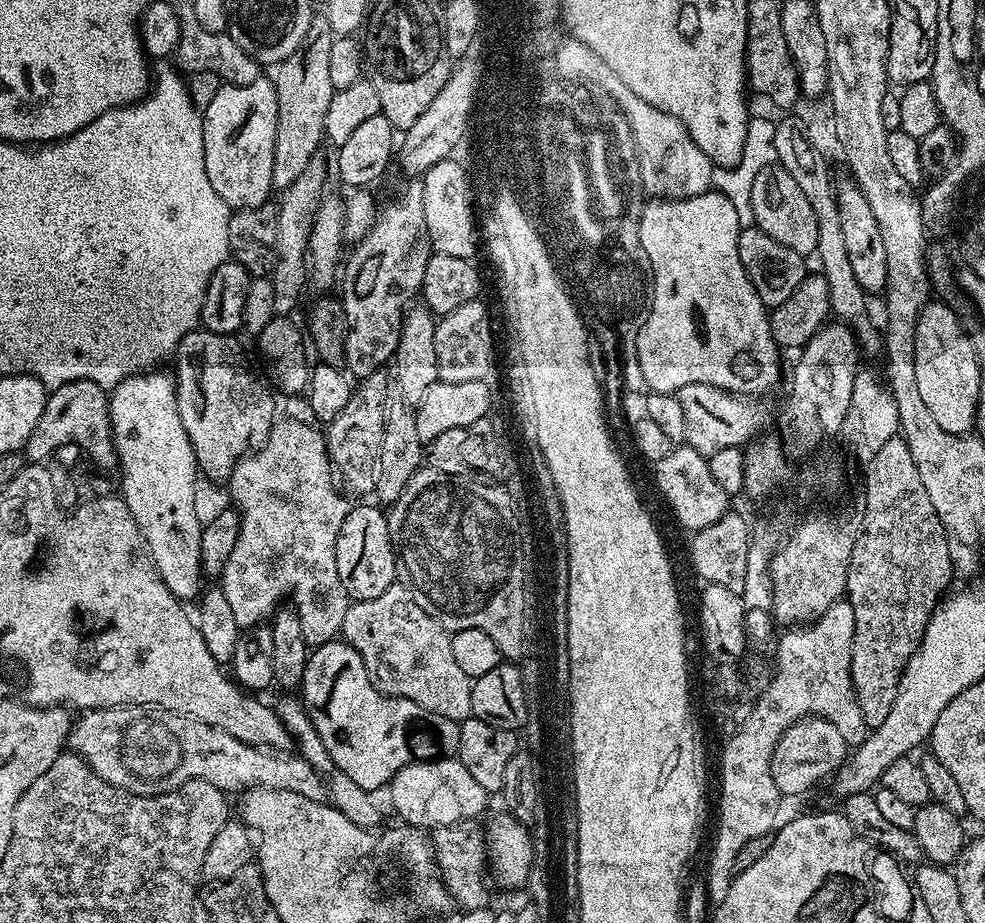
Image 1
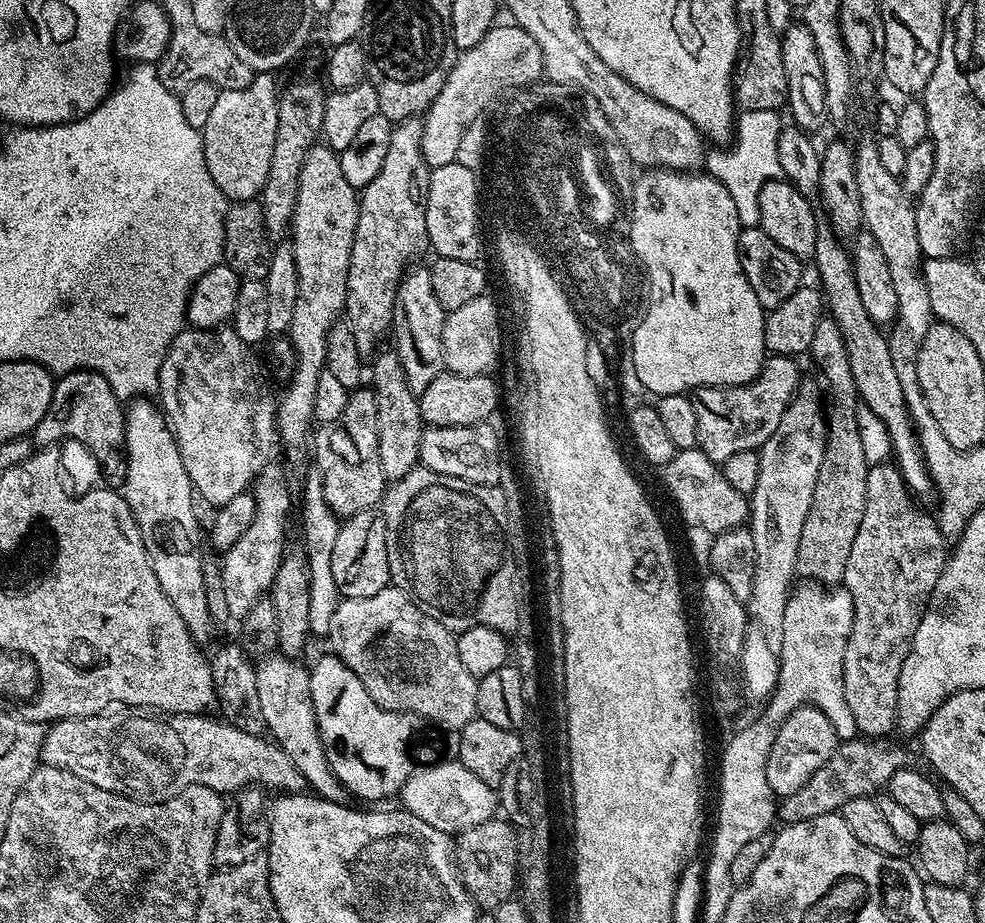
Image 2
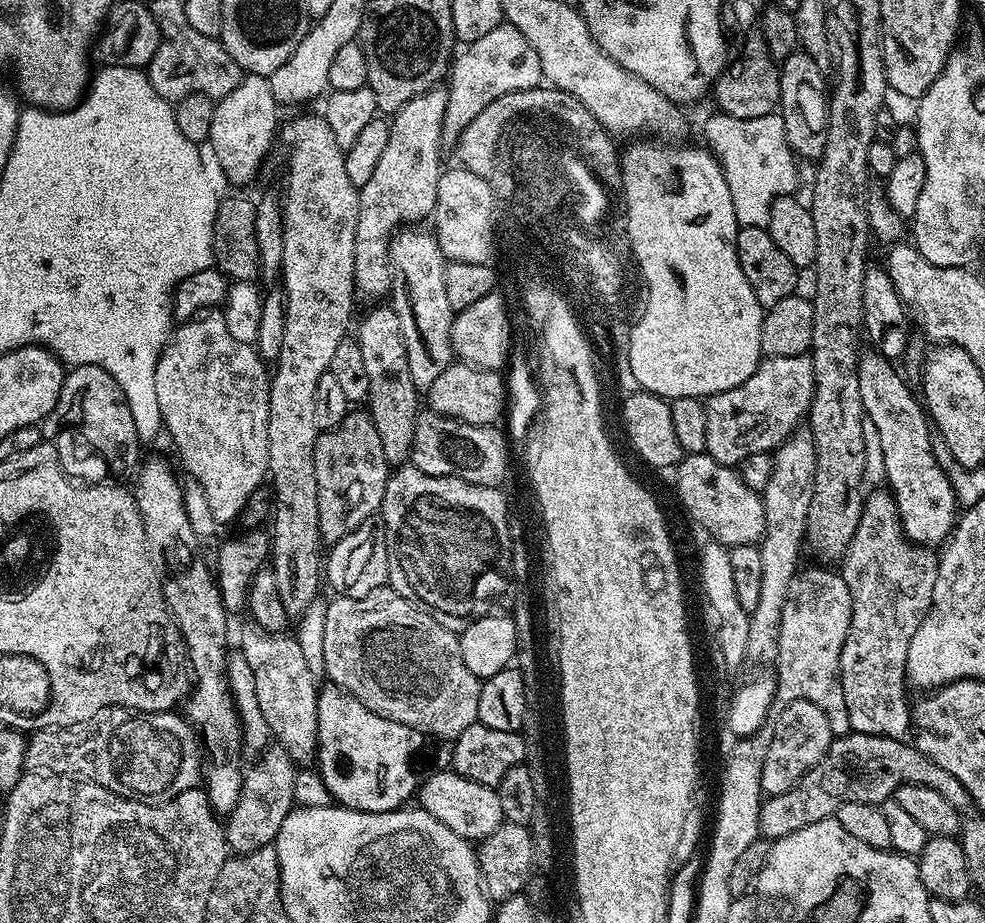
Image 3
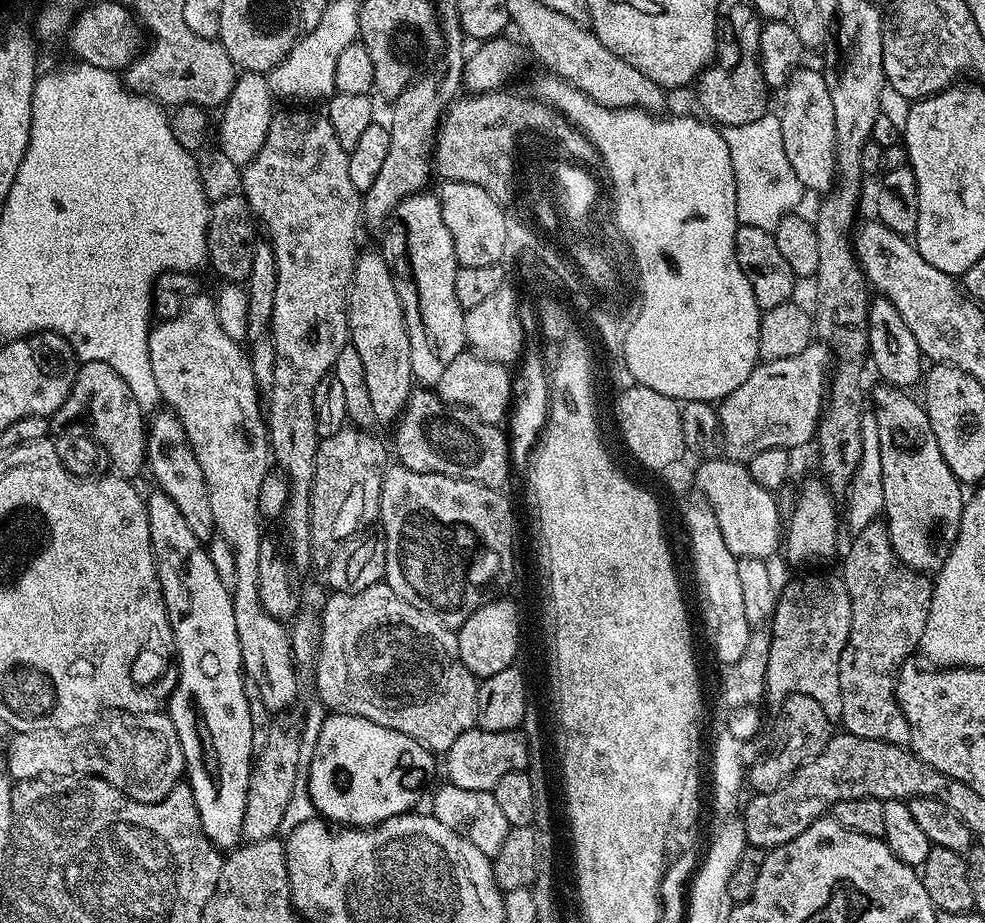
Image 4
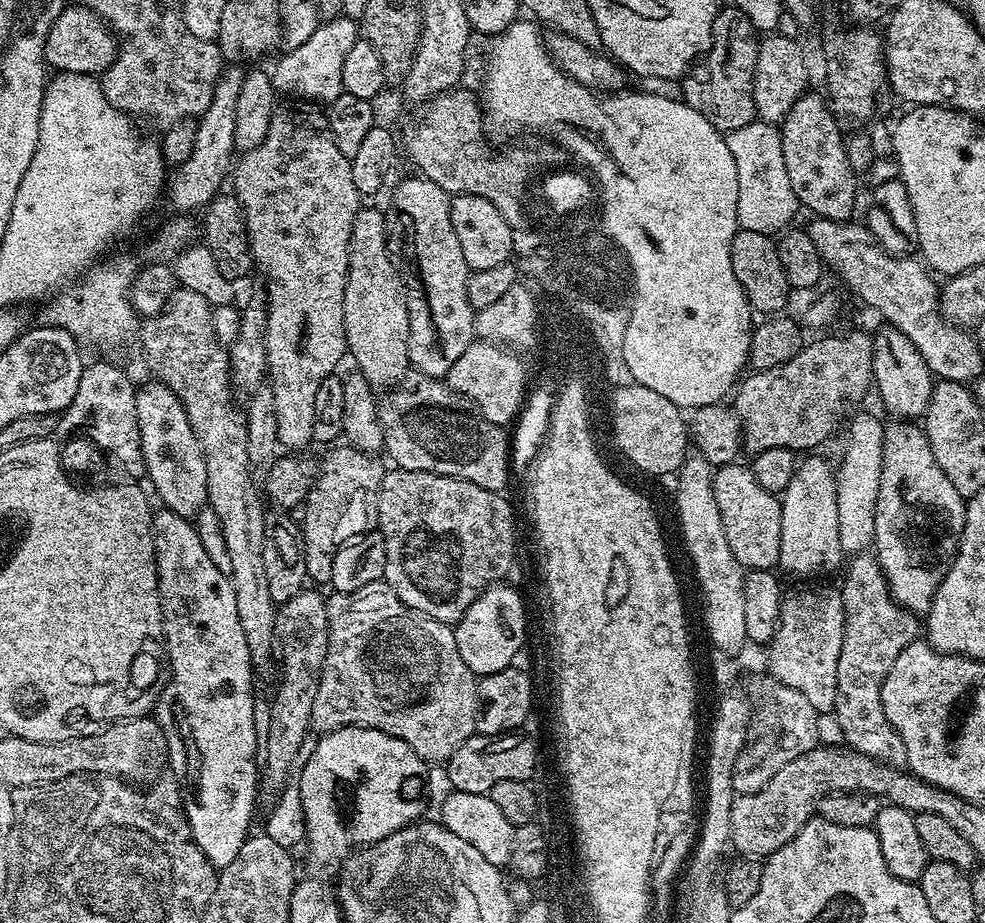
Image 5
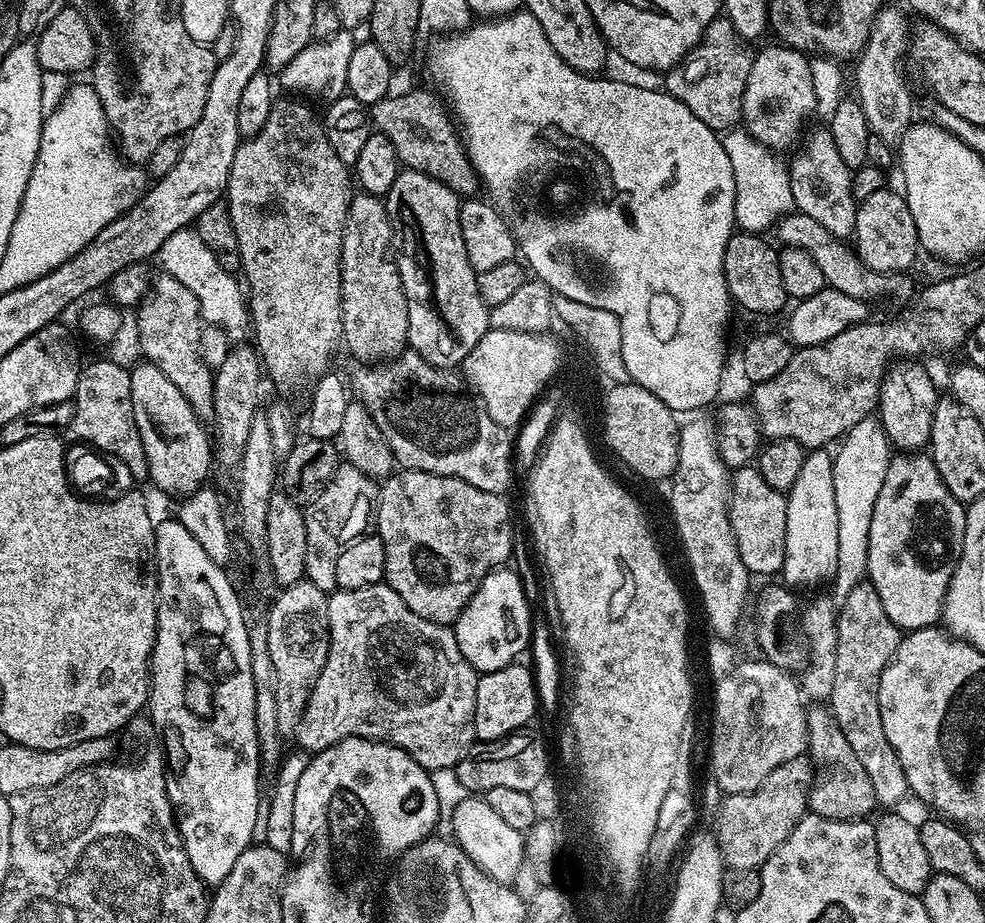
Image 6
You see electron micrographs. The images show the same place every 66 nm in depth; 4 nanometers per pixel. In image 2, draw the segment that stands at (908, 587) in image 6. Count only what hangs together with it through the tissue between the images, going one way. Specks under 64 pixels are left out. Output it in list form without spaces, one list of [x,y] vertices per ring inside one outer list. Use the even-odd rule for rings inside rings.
[[[817,219],[814,265],[816,264],[816,272],[820,275],[818,284],[822,289],[830,318],[835,321],[838,330],[842,330],[842,338],[846,342],[846,354],[850,358],[850,374],[854,374],[859,399],[865,407],[874,410],[878,418],[882,418],[890,434],[894,463],[899,468],[908,491],[917,501],[924,502],[928,495],[930,497],[933,495],[932,479],[922,450],[918,446],[912,419],[906,410],[906,398],[902,398],[902,385],[898,383],[894,362],[890,359],[888,338],[882,331],[881,325],[873,322],[870,314],[866,314],[866,306],[862,306],[862,298],[854,282],[852,259],[845,245],[843,248],[840,244],[843,244],[841,237],[837,236],[836,229],[828,223],[827,219]]]

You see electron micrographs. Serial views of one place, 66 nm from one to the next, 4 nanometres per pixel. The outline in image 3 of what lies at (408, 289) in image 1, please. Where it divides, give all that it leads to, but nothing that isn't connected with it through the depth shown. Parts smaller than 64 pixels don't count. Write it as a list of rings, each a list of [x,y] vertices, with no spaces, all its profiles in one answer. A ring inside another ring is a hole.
[[[437,86],[418,94],[418,98],[410,98],[406,106],[394,113],[388,125],[390,142],[386,142],[386,151],[378,161],[374,178],[358,189],[360,213],[354,238],[354,280],[359,295],[389,295],[392,287],[390,249],[394,233],[405,222],[420,222],[423,216],[431,217],[436,208],[447,96],[447,87]]]

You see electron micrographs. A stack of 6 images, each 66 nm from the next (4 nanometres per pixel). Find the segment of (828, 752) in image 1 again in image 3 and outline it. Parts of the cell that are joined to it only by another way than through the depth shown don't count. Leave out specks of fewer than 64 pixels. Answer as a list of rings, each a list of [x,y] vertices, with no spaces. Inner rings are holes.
[[[795,700],[783,705],[779,711],[776,725],[771,725],[772,740],[762,762],[760,791],[765,797],[786,794],[790,786],[797,784],[824,757],[834,739],[828,716],[822,714],[814,702]]]

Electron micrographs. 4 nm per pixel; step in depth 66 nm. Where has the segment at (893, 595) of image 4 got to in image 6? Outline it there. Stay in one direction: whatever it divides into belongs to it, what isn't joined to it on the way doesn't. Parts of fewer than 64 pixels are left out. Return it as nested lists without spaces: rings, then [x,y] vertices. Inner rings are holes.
[[[862,582],[858,586],[854,586],[854,590],[850,590],[848,596],[843,597],[842,611],[836,618],[836,661],[834,662],[834,690],[830,697],[830,707],[834,718],[838,722],[838,726],[842,730],[842,734],[846,734],[846,742],[850,742],[850,750],[854,750],[854,754],[858,758],[858,762],[862,762],[862,770],[866,770],[866,774],[870,778],[870,782],[874,786],[874,794],[876,795],[877,805],[884,810],[892,810],[904,800],[904,796],[909,795],[908,783],[906,782],[906,774],[902,770],[902,762],[898,762],[898,754],[894,754],[894,746],[890,746],[890,742],[886,738],[886,730],[882,730],[882,714],[878,714],[878,682],[880,681],[880,675],[882,670],[886,670],[888,663],[892,661],[892,656],[898,650],[900,645],[900,638],[902,635],[902,629],[894,622],[890,622],[890,618],[886,618],[886,610],[882,610],[882,602],[878,598],[878,594],[874,590],[874,586],[867,582]]]

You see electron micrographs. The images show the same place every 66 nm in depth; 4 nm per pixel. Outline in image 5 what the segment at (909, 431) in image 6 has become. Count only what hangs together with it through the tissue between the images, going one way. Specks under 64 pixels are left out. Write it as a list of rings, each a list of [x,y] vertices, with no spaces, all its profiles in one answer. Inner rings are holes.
[[[881,323],[881,328],[877,332],[871,333],[872,337],[872,379],[874,381],[874,392],[880,395],[880,400],[884,403],[884,408],[896,418],[903,418],[909,422],[923,417],[928,404],[932,400],[932,386],[934,377],[930,366],[926,366],[926,358],[892,324]]]

